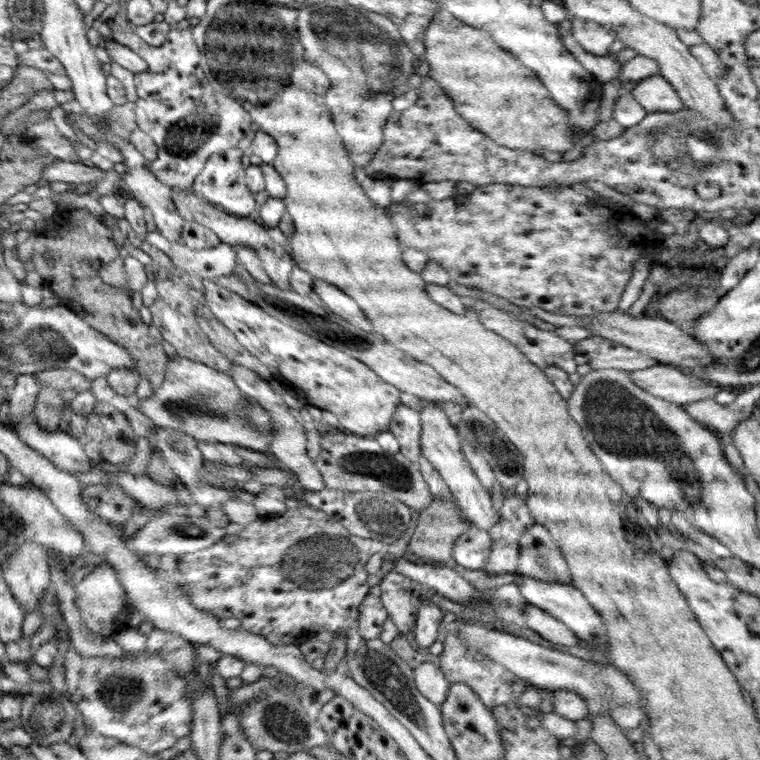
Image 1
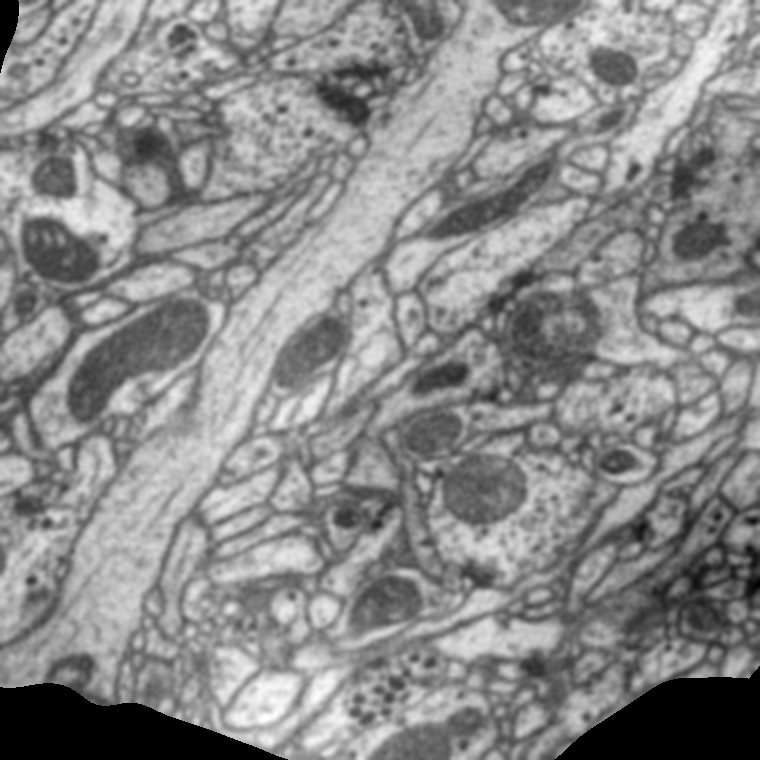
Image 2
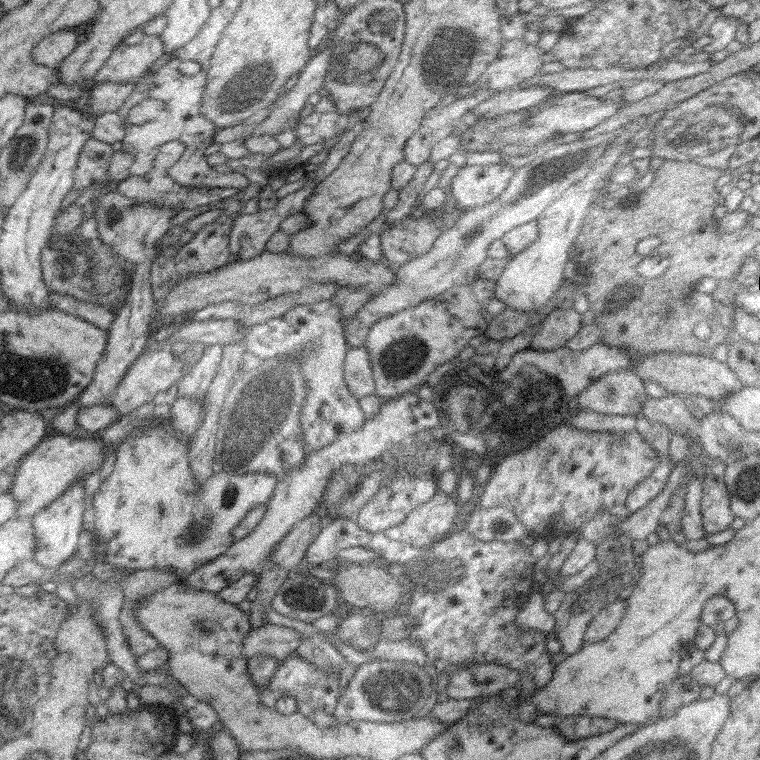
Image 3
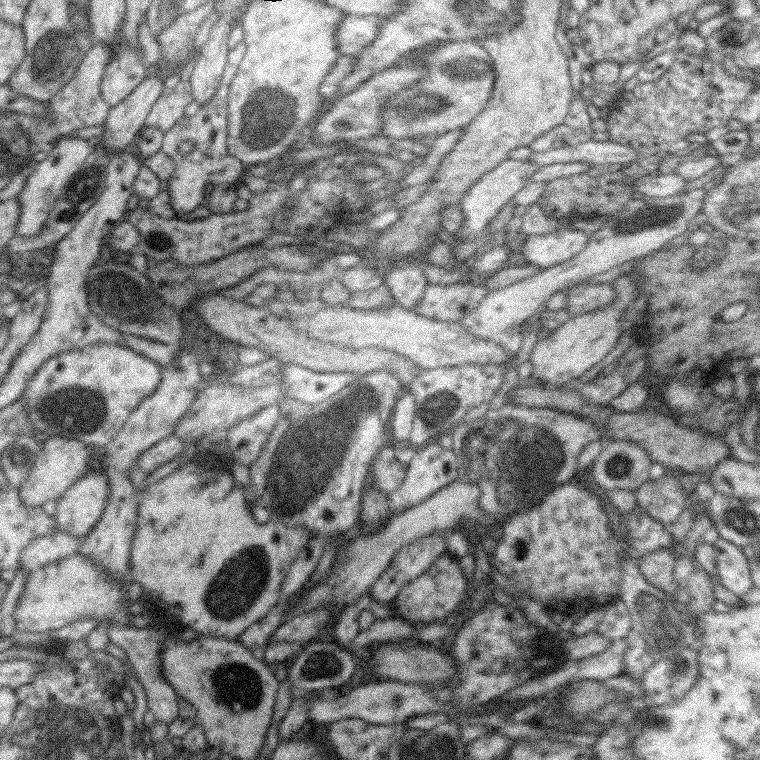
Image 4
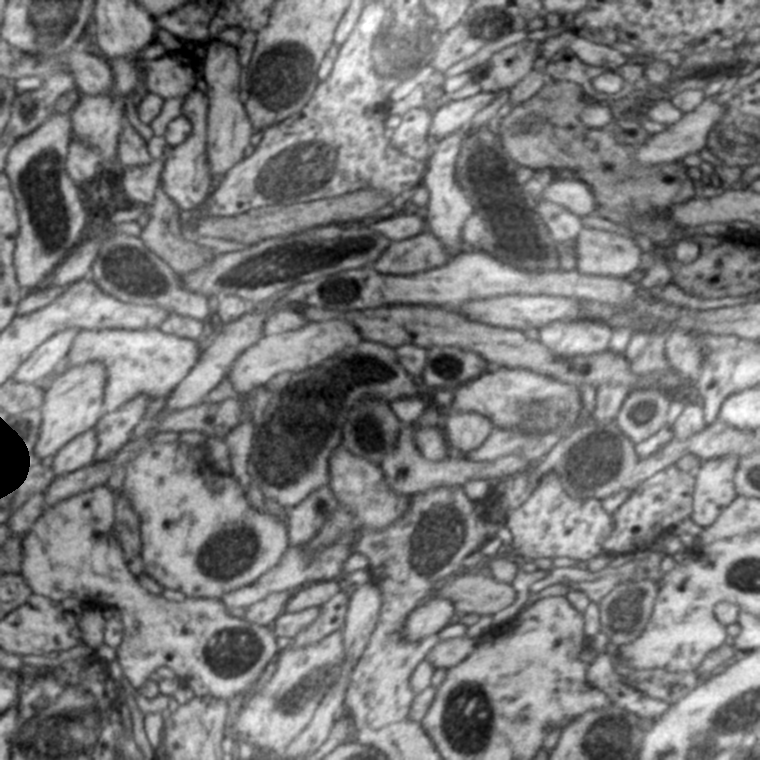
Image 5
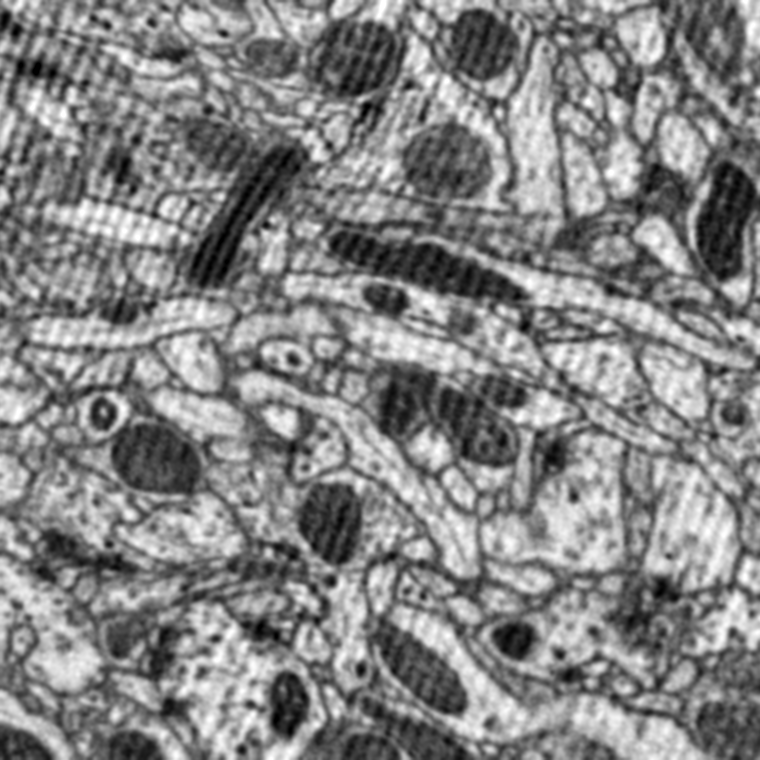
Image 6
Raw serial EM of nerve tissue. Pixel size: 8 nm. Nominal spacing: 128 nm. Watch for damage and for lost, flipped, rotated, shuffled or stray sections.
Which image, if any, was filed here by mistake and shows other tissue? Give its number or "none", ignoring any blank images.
none

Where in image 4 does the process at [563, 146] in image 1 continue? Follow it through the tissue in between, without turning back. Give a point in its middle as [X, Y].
[266, 103]

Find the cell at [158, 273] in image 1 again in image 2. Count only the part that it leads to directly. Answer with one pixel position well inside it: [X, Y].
[619, 255]

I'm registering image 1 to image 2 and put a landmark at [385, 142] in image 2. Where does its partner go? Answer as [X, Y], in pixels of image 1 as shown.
[380, 250]

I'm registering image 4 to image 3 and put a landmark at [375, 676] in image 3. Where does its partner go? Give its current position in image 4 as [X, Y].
[393, 745]

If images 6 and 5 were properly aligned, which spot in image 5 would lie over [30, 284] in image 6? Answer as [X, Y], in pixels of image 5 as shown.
[759, 274]

